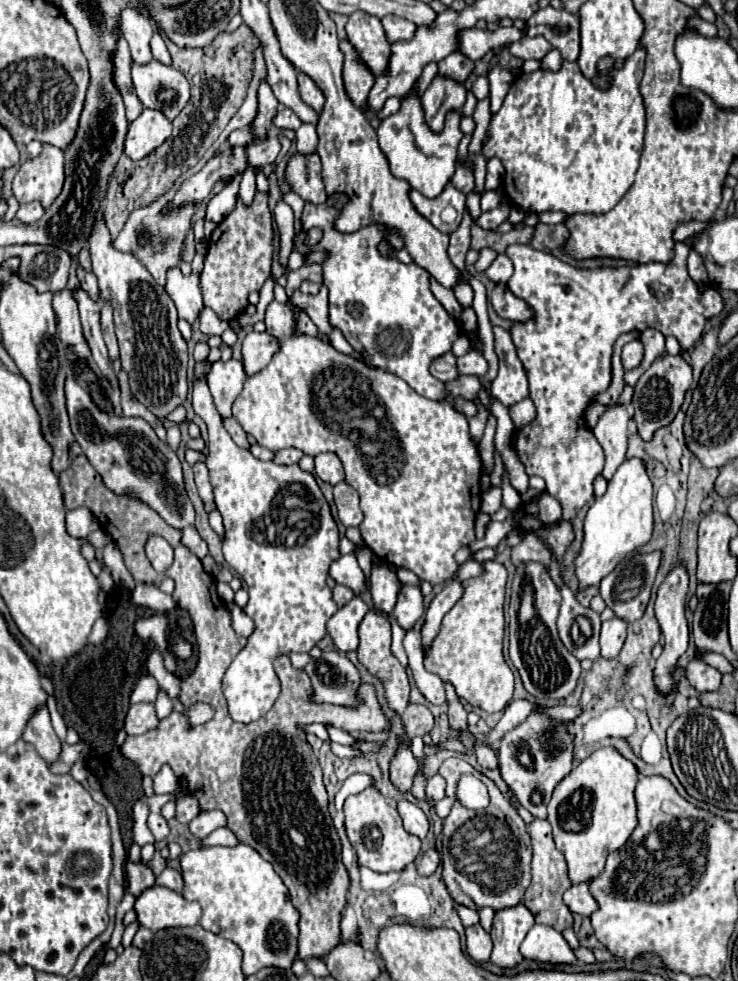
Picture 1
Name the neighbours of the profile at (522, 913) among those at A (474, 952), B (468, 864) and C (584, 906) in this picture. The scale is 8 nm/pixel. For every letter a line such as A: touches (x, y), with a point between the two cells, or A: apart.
A: touches (492, 946)
B: touches (509, 907)
C: apart

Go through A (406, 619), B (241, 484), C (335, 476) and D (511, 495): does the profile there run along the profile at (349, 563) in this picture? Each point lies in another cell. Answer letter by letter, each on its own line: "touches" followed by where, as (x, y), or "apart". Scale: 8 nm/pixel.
A: apart
B: touches (331, 563)
C: apart
D: apart

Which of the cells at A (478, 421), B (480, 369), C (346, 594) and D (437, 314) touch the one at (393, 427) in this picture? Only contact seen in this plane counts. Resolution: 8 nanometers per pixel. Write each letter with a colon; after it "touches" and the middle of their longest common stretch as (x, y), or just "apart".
A: touches (470, 432)
B: touches (473, 375)
C: apart
D: touches (406, 382)

